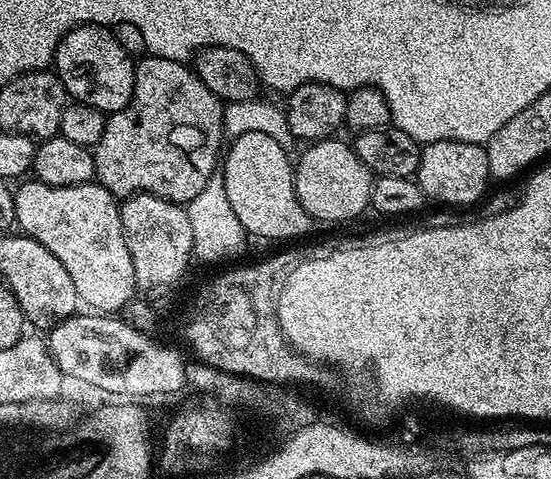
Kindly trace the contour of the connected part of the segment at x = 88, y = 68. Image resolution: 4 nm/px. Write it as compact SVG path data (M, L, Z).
M93 24L77 26L75 30L69 30L60 40L60 44L54 47L52 63L58 79L64 84L67 95L73 101L88 104L92 108L101 110L107 116L115 114L117 110L128 104L134 87L135 65L135 59L131 54L124 48L120 48L120 40L116 40L113 29Z

